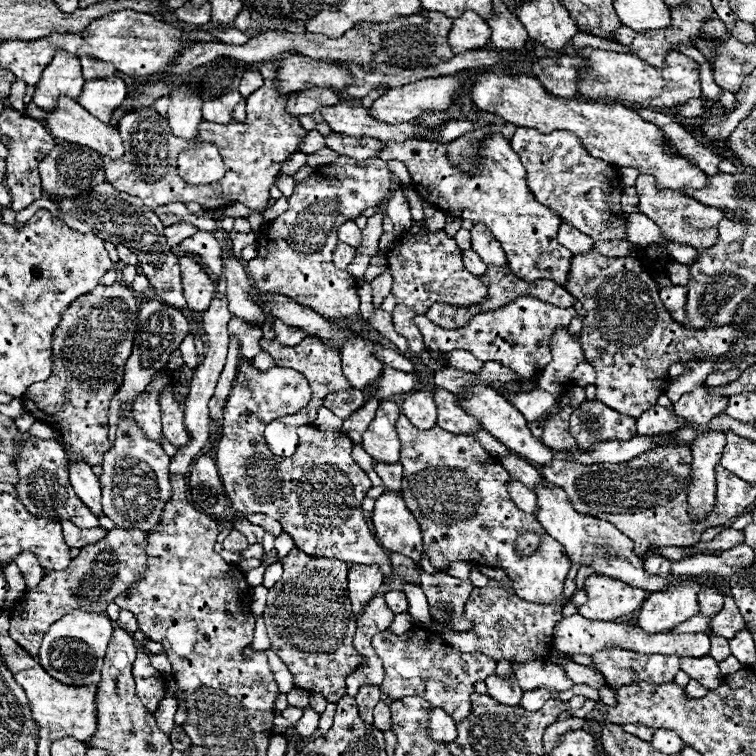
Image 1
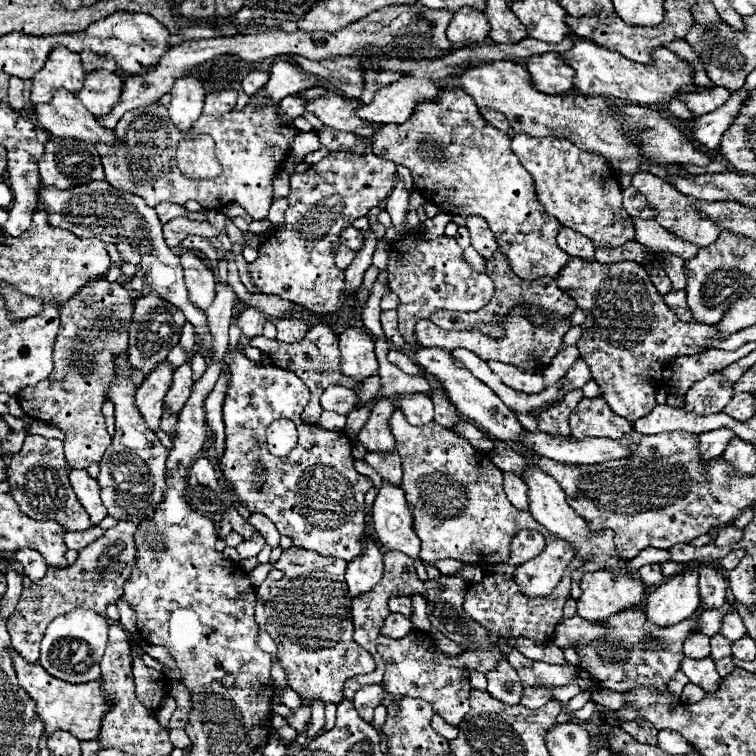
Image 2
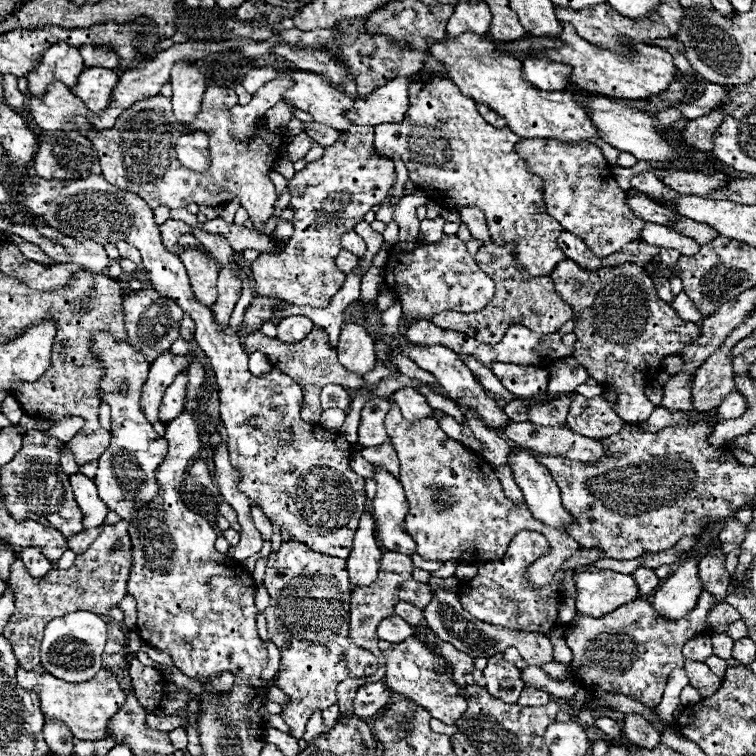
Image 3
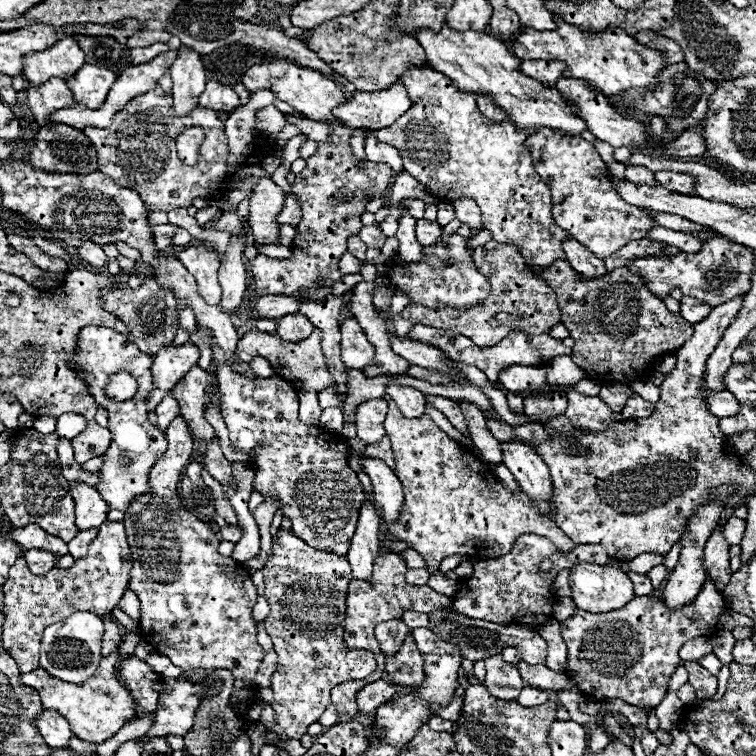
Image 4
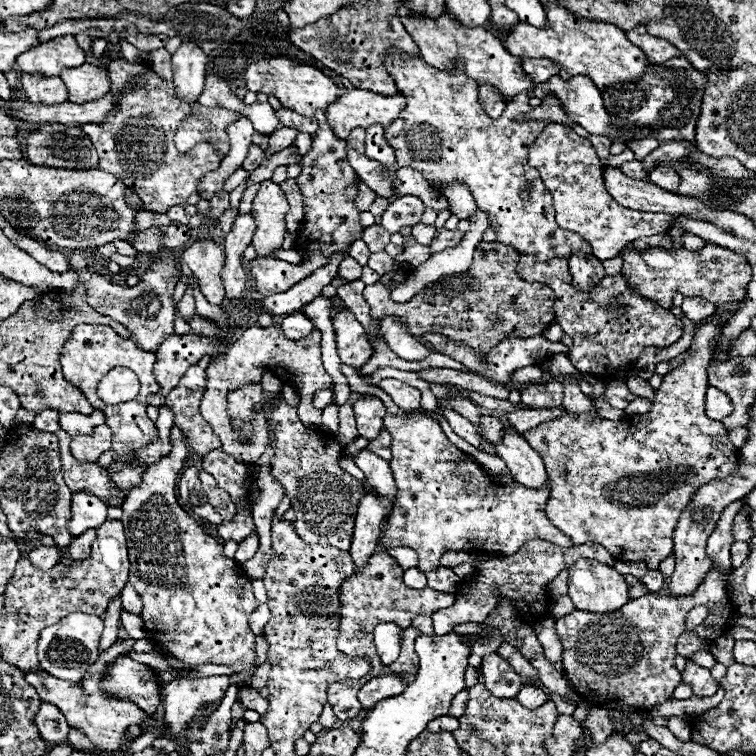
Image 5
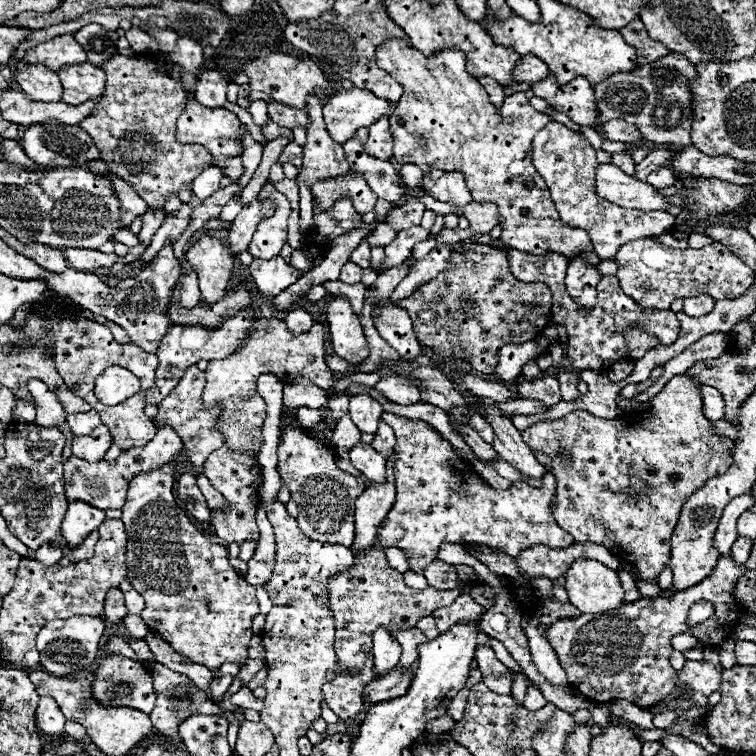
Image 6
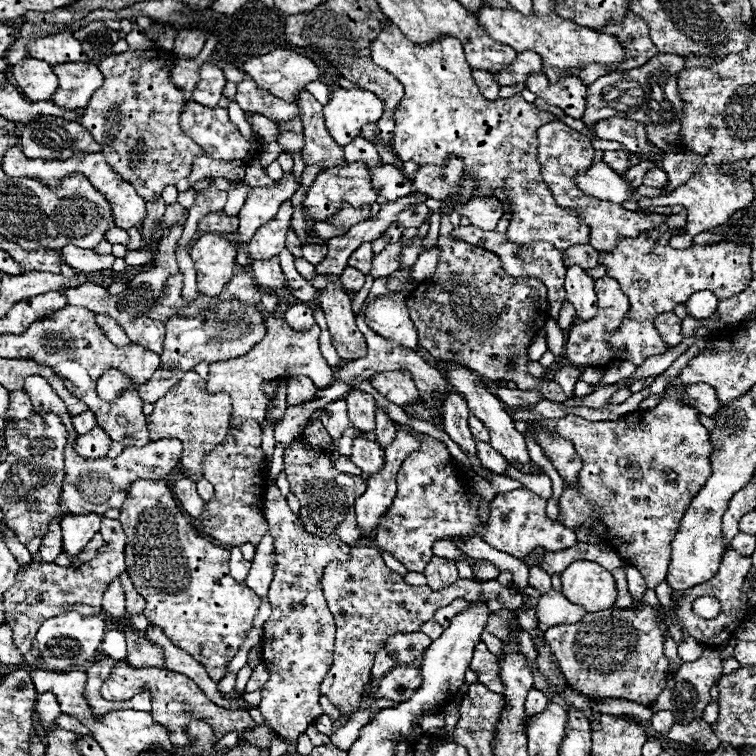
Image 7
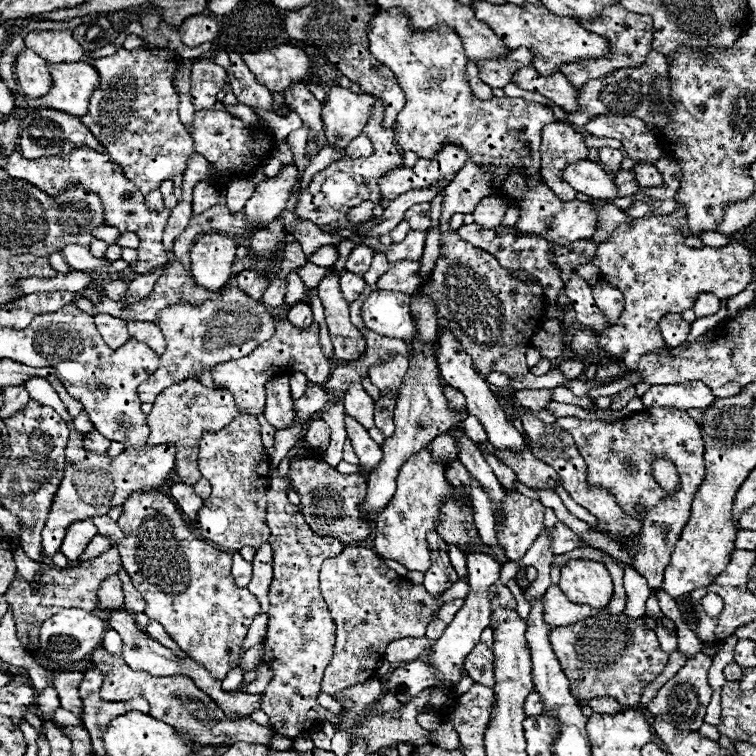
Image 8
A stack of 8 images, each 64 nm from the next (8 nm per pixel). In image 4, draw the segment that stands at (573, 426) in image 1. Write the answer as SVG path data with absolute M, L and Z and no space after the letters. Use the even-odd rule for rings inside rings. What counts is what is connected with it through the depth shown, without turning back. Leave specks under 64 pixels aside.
M568 390L566 396L566 416L572 420L572 424L578 424L582 430L596 432L602 428L610 428L610 424L614 424L612 410L600 398L590 398L576 390Z

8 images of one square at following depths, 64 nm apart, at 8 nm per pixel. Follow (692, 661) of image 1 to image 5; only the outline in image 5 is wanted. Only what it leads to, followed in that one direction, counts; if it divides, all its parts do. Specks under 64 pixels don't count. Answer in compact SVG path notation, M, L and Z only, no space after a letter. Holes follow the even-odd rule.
M688 660L686 668L682 672L682 682L692 686L692 694L696 698L706 698L716 694L716 690L720 688L720 682L714 680L714 676L710 674L708 668L702 668L700 664Z

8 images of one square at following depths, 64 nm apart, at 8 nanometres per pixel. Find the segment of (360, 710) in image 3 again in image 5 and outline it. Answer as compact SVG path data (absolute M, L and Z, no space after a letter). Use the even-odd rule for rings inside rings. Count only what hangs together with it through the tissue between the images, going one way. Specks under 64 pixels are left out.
M396 674L378 676L378 678L374 678L362 686L362 690L358 692L358 700L360 700L362 708L370 710L380 700L402 694L404 688L406 688L406 678L402 678L402 676L396 676Z

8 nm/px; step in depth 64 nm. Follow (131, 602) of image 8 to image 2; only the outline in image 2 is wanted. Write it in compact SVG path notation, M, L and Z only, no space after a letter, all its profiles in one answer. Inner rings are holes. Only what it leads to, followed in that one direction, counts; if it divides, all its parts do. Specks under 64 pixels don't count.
M118 602L116 606L120 610L122 628L126 628L128 632L136 632L136 612L130 608L130 604L128 602Z

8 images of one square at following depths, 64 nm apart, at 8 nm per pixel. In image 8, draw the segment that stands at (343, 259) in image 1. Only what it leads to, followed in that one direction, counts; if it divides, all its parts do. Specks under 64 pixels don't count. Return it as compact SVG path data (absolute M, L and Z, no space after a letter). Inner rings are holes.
M344 272L342 276L340 276L340 290L342 290L342 294L344 294L344 300L348 302L348 304L352 304L354 300L358 300L358 296L362 294L362 290L364 290L364 278L362 276L358 276L358 274L352 274L352 272Z

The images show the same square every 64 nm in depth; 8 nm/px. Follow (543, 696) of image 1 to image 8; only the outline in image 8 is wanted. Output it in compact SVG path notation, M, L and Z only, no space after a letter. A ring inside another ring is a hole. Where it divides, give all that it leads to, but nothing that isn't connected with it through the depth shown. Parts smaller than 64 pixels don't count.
M532 692L528 698L526 698L526 716L538 716L542 714L542 702L540 702L540 696L536 692Z

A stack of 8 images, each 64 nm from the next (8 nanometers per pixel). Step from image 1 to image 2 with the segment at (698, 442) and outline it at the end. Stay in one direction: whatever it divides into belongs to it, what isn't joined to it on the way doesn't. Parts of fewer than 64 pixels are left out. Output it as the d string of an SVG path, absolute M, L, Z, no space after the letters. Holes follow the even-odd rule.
M718 428L714 432L704 432L700 436L700 452L704 456L704 460L708 462L710 458L722 456L726 444L734 438L734 432L730 428Z

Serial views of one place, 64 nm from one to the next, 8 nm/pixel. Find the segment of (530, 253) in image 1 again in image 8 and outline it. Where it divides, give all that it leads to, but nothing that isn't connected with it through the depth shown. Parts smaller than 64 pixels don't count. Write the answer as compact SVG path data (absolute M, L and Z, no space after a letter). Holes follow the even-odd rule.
M378 8L374 18L368 22L368 40L370 40L370 52L384 64L388 66L400 88L406 94L406 106L400 110L394 132L398 146L402 150L412 150L418 156L434 156L442 142L456 142L462 144L468 150L470 160L480 164L486 174L492 180L492 186L496 192L510 194L516 198L516 202L522 204L522 214L516 222L516 228L520 232L536 232L542 238L556 242L556 244L572 244L574 240L586 238L590 240L594 230L596 230L596 212L592 204L580 202L580 200L560 200L554 196L554 192L544 184L540 176L540 132L546 124L554 122L554 114L550 108L524 100L524 98L490 98L490 100L480 100L476 98L464 78L464 64L468 62L462 46L462 38L454 32L450 26L436 26L430 30L414 30L410 28L410 16L402 8Z

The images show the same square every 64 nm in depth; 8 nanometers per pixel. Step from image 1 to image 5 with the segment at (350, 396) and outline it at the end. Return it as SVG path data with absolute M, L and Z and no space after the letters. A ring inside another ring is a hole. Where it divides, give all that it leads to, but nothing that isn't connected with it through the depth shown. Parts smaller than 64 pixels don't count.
M318 390L318 392L314 392L312 402L314 402L314 406L318 410L324 410L328 404L332 404L332 390Z

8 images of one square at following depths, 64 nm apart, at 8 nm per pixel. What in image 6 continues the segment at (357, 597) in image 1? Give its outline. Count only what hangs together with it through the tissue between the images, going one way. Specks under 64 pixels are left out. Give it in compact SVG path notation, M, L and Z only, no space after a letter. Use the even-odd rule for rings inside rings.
M392 454L386 460L386 482L370 484L356 500L356 540L352 544L354 554L358 554L360 550L368 550L376 544L376 532L380 528L380 522L386 518L394 504L394 462L396 456Z

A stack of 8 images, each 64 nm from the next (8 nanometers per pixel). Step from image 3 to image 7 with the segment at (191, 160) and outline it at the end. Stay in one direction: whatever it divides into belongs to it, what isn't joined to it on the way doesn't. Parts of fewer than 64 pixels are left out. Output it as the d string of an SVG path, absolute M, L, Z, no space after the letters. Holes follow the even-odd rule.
M188 104L186 112L182 112L180 116L180 126L184 130L186 136L190 136L208 158L212 160L222 160L222 162L232 162L232 160L240 160L244 164L248 164L248 154L252 150L260 150L260 140L258 142L248 142L240 130L236 128L236 124L228 118L228 110L226 108L202 108L198 104Z

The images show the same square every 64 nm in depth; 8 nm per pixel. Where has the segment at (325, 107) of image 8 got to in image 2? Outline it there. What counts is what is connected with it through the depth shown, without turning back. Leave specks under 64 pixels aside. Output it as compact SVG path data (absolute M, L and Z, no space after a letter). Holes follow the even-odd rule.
M404 76L380 88L370 104L360 104L356 116L372 124L402 124L412 116L418 100L438 96L440 86L436 82Z

